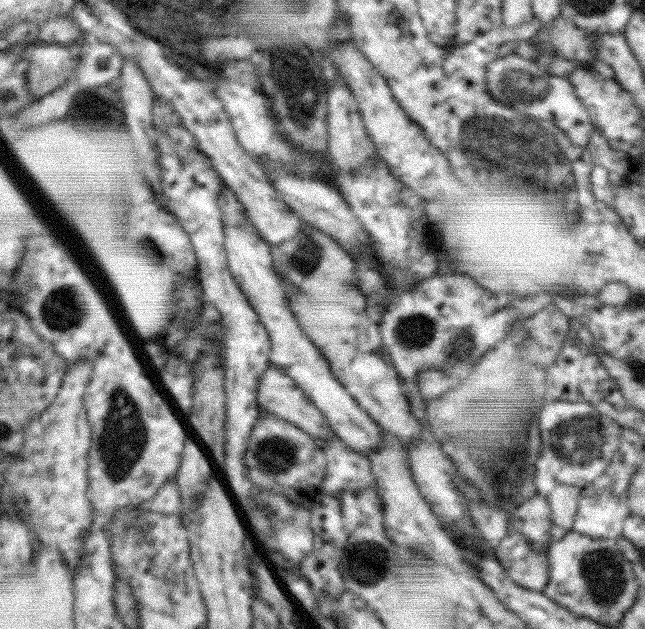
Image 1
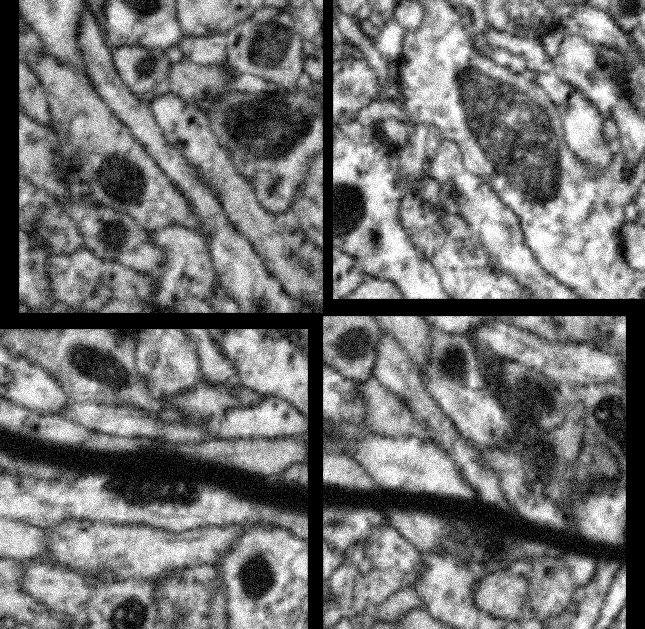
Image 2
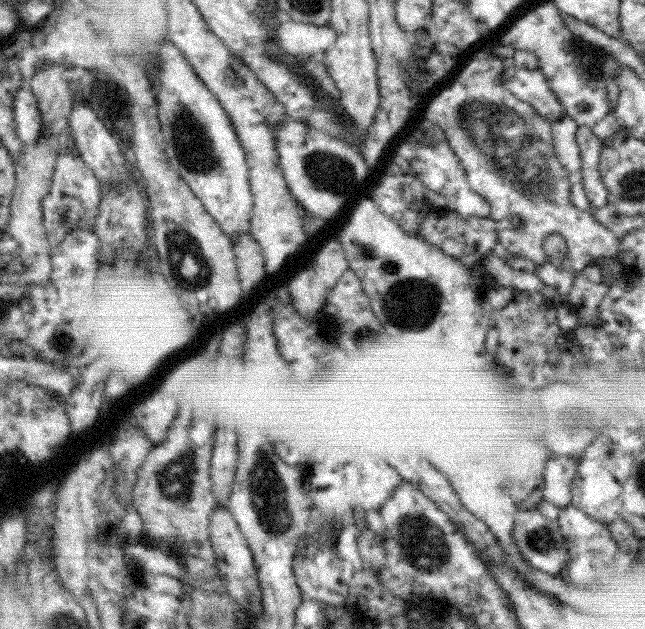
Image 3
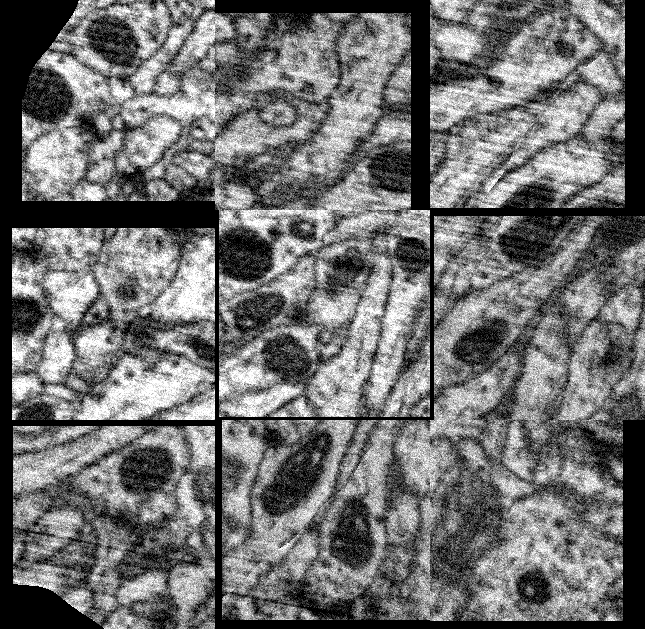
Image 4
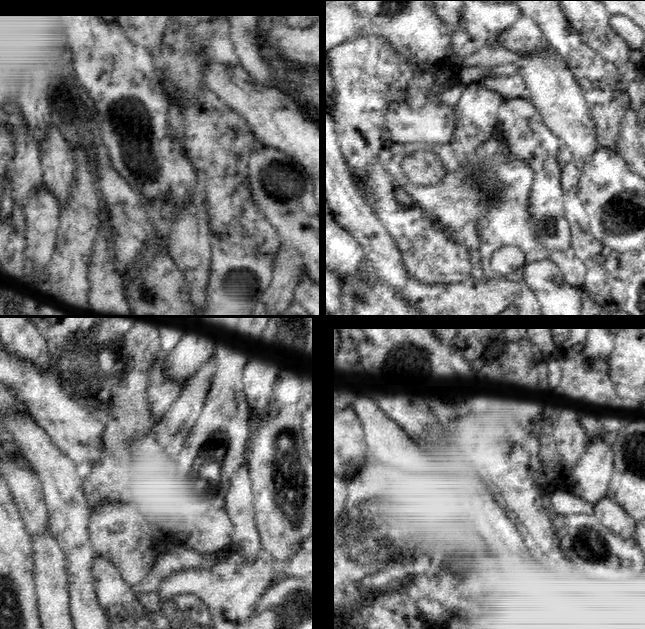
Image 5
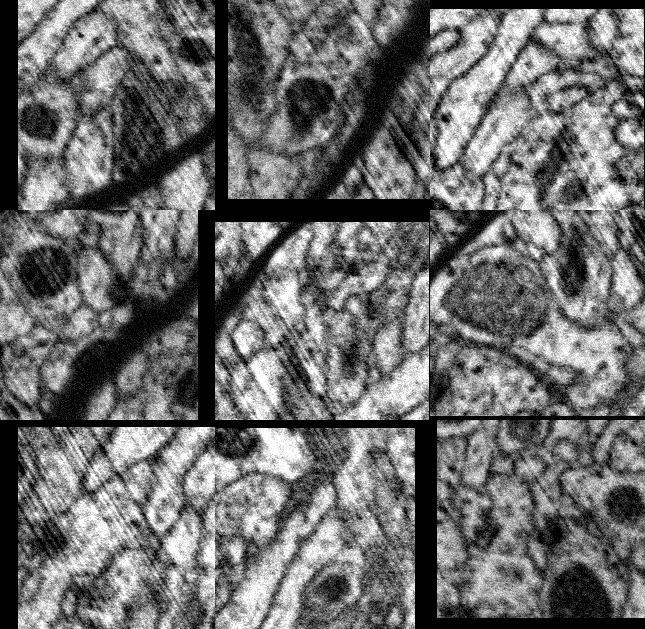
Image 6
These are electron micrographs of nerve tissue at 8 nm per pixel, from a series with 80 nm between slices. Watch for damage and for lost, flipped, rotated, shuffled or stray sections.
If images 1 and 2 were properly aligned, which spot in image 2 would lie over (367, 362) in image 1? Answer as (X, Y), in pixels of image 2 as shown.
(310, 266)

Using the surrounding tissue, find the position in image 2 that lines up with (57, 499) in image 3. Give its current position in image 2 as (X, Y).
(59, 492)

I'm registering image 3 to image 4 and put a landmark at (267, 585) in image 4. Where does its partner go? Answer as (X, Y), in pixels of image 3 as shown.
(235, 559)

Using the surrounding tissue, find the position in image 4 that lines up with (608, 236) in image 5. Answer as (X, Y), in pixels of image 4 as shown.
(123, 69)

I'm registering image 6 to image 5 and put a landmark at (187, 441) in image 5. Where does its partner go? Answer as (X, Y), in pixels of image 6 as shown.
(29, 436)

